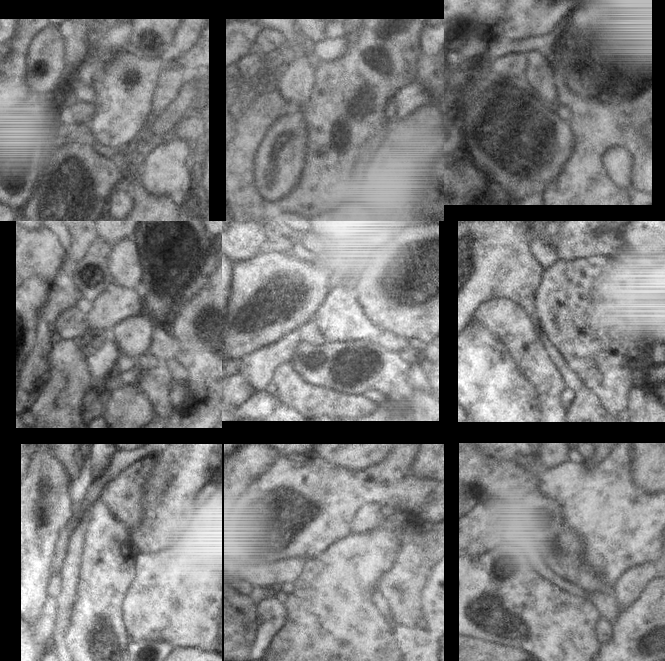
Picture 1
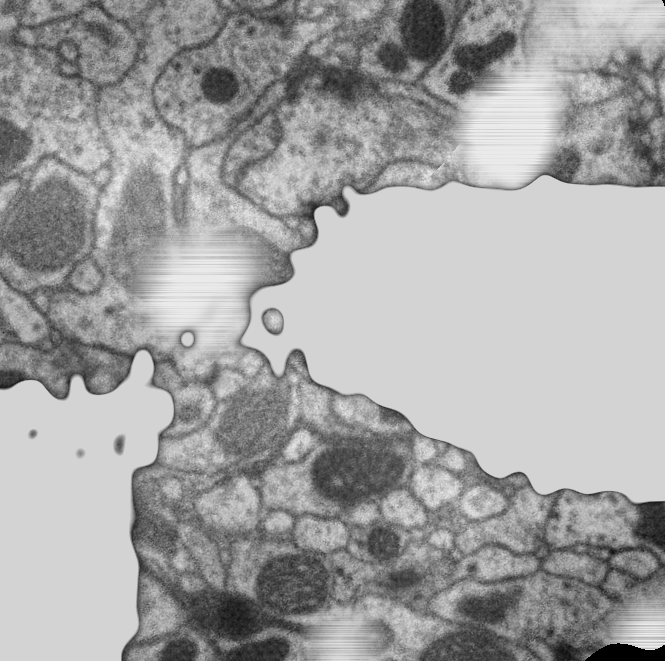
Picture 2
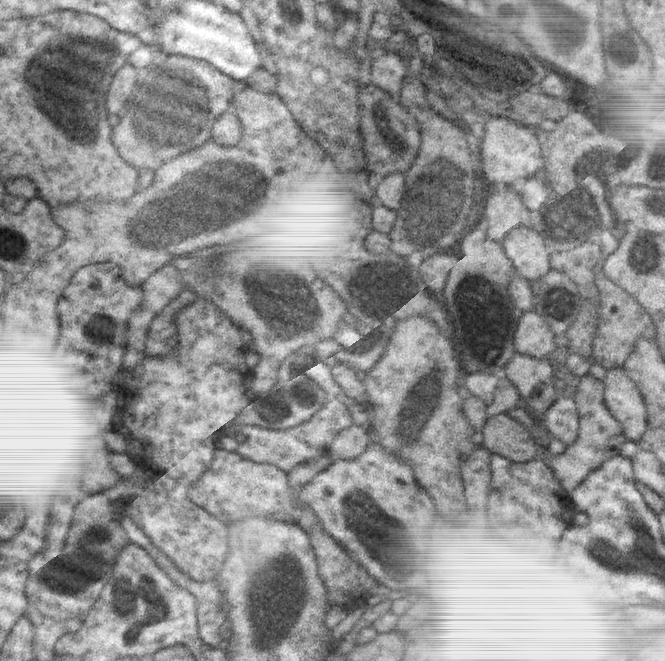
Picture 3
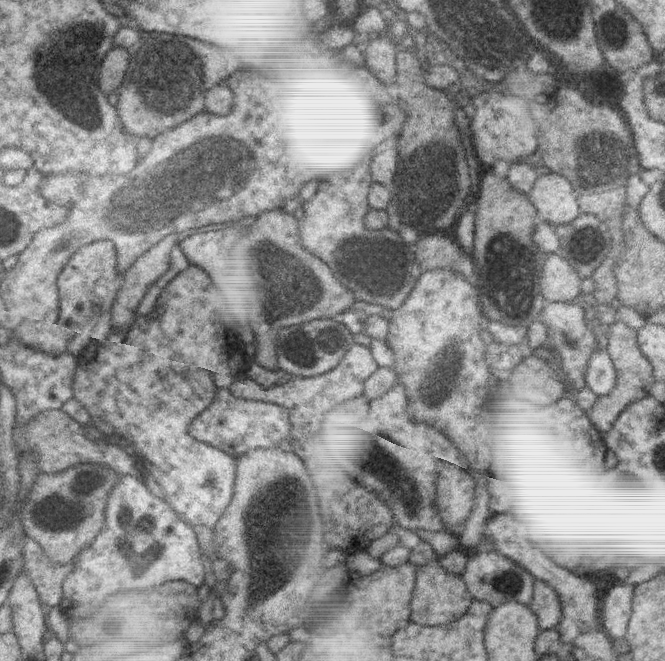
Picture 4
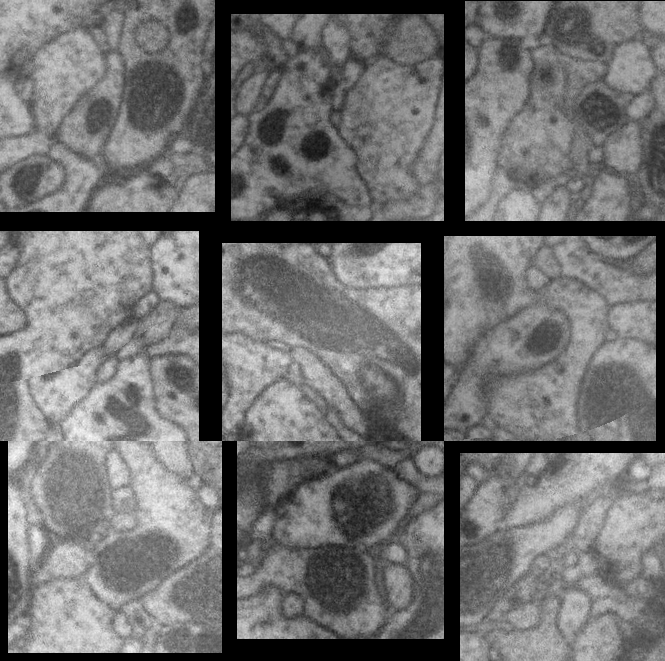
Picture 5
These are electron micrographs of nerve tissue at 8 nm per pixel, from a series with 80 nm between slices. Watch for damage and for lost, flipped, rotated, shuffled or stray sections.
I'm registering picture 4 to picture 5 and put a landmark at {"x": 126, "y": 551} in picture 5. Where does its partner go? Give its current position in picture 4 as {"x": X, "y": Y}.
{"x": 373, "y": 250}

